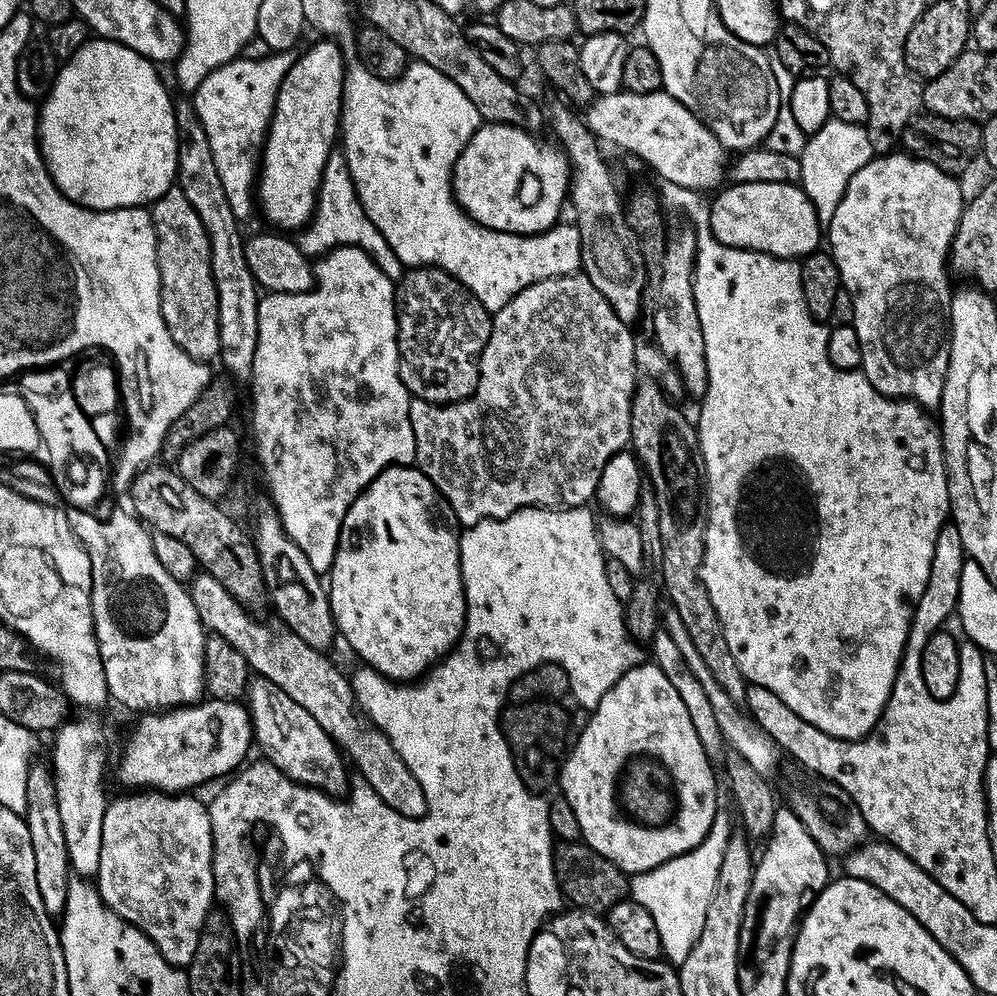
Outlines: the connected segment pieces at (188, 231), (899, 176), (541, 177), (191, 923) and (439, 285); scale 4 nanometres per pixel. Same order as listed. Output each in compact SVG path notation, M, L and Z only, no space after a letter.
M178 186L166 190L160 200L151 205L152 225L156 235L156 261L160 271L160 309L166 322L166 330L170 330L170 338L190 358L201 362L212 362L220 355L218 342L218 290L214 286L212 259L210 258L210 242L206 230L202 226L202 218L194 214L194 206L186 199L186 194Z
M899 154L900 156L893 155L891 158L893 160L888 160L883 164L883 159L874 158L869 162L866 166L862 166L862 170L858 170L858 174L854 174L854 178L850 178L850 182L846 186L846 194L842 194L842 202L838 202L838 210L834 210L834 218L831 222L826 225L826 244L830 249L830 254L834 258L834 262L836 263L836 269L838 270L838 274L840 275L840 282L843 288L843 291L848 292L850 298L853 302L853 320L851 322L852 328L858 334L858 342L862 346L862 362L860 363L860 368L862 369L864 376L870 382L870 386L874 386L874 390L878 390L884 396L891 396L897 400L913 400L915 404L919 404L921 408L925 410L936 410L939 409L940 399L942 398L942 390L944 389L944 383L946 382L946 370L948 369L948 359L950 358L950 350L948 349L948 342L950 339L950 325L948 323L948 311L950 310L950 306L952 305L952 294L953 289L951 287L948 288L948 276L950 277L950 253L952 250L952 239L954 238L954 234L956 233L956 227L958 226L958 222L960 221L960 215L962 214L962 210L964 209L966 203L966 196L963 196L960 193L960 184L955 175L950 172L943 172L938 166L934 166L928 160L922 160L914 156L910 156L907 154Z
M481 123L480 129L473 134L470 142L462 150L462 154L456 159L456 167L452 170L452 194L456 198L456 203L468 213L468 219L476 221L484 228L493 228L499 232L516 232L520 236L534 236L551 228L553 224L561 219L560 211L565 211L566 201L570 196L570 169L568 158L564 154L563 148L555 143L540 145L536 141L537 137L533 133L527 132L517 124L505 123Z
M132 790L128 796L120 796L113 799L108 805L106 814L102 818L102 858L98 862L98 870L94 877L95 887L104 899L104 905L112 912L116 912L122 919L127 920L133 928L140 928L158 946L162 958L181 970L187 969L191 964L194 954L198 950L198 938L202 938L202 930L209 912L214 908L216 887L214 886L214 874L212 873L212 823L208 813L208 804L205 801L195 800L192 794L171 794L169 792L157 792L155 790Z
M416 266L411 270L405 271L404 275L398 281L396 288L396 345L400 355L400 377L406 386L406 390L417 400L428 400L432 404L457 404L460 400L466 400L476 393L476 383L480 377L480 355L490 338L492 329L492 316L474 298L474 294L465 284L456 281L456 277L451 276L449 272L444 272L441 268L435 266Z

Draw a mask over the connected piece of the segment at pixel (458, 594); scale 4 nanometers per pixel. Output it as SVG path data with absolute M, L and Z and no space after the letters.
M393 466L379 472L361 492L360 497L348 507L346 518L340 527L338 546L334 554L332 570L326 580L329 604L337 633L361 656L363 663L376 672L397 682L412 682L423 677L434 664L439 664L452 651L461 632L464 631L464 583L460 577L460 532L452 508L444 501L443 494L426 478L426 474L415 466Z

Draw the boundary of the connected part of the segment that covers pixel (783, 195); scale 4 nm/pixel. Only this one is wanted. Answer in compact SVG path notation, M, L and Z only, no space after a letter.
M729 183L711 197L708 225L718 242L731 248L749 248L783 260L809 256L822 244L822 225L810 198L799 183Z

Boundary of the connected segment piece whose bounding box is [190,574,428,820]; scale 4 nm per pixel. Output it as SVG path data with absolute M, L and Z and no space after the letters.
M197 574L190 581L192 601L200 615L200 621L213 636L226 638L242 658L246 658L249 669L259 679L268 680L278 690L290 694L322 730L340 749L349 761L356 763L360 776L367 787L372 788L384 804L401 819L417 820L428 812L424 788L400 759L393 744L384 732L377 730L356 705L356 695L347 675L343 676L327 659L325 653L318 652L302 642L291 629L285 626L263 624L260 618L247 612L218 582L218 578L207 574Z

